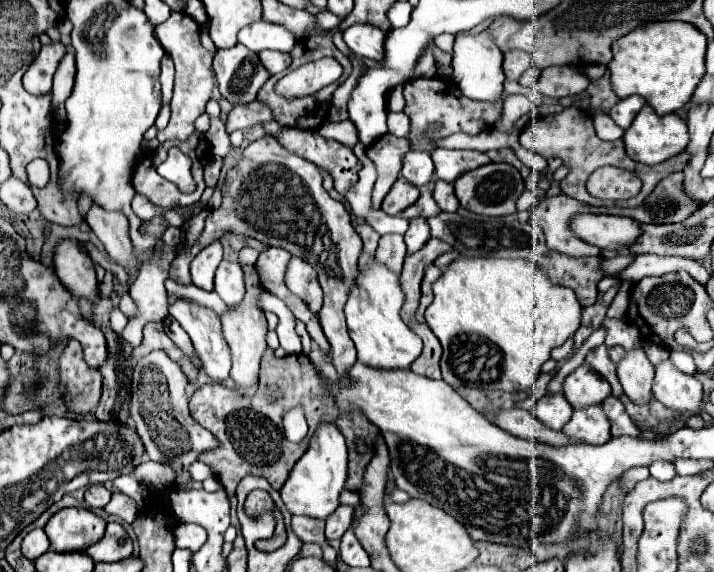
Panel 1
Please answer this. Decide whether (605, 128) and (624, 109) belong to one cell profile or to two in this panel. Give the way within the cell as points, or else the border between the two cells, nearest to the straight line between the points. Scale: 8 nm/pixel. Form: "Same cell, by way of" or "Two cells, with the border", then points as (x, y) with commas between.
Two cells, with the border (607, 112), (609, 118), (612, 118), (612, 121), (614, 121), (614, 123), (616, 123), (618, 127), (621, 127), (625, 130)

